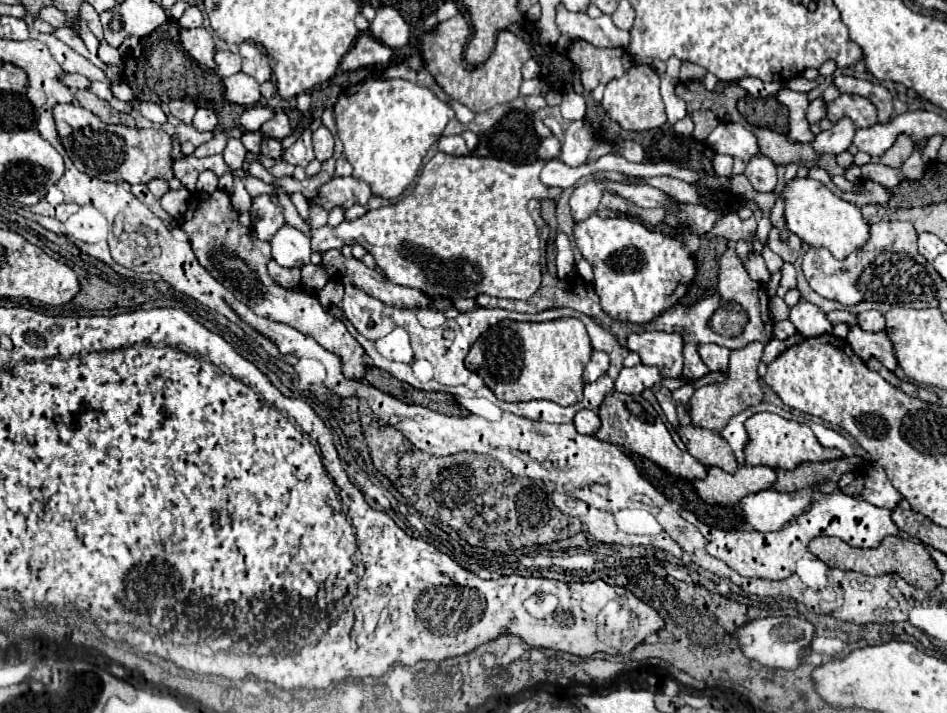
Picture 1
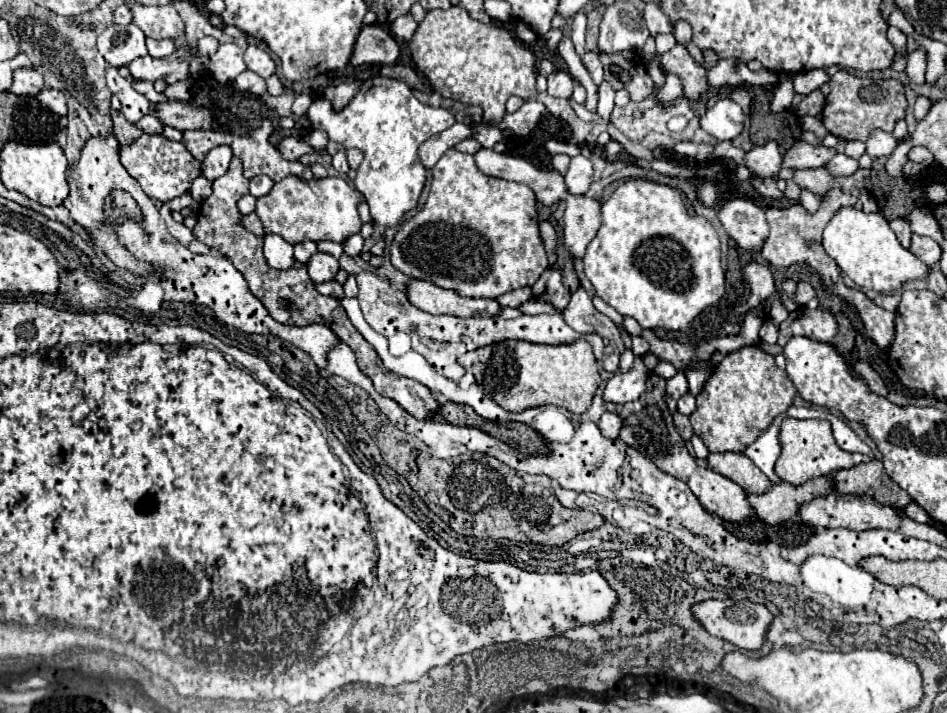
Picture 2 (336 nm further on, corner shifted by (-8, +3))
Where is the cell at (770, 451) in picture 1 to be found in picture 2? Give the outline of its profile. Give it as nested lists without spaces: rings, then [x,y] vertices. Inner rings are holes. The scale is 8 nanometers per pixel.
[[[786,418],[780,426],[780,444],[782,444],[782,454],[774,466],[774,472],[784,482],[790,482],[790,484],[804,484],[810,478],[828,476],[828,474],[834,474],[836,470],[858,466],[864,460],[862,454],[850,454],[836,446],[830,430],[830,422],[826,420]]]

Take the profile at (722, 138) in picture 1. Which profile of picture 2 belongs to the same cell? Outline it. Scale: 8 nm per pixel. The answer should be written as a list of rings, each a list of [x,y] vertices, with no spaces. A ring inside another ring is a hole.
[[[730,98],[718,100],[706,114],[700,118],[700,126],[712,134],[718,142],[722,140],[734,140],[742,132],[744,114],[742,108],[732,102]]]

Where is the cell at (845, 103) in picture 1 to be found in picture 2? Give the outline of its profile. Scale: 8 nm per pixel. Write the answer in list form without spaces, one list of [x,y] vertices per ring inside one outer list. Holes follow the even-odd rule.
[[[846,70],[836,72],[830,78],[830,94],[822,110],[822,124],[826,130],[842,140],[866,140],[876,128],[892,132],[896,122],[904,118],[902,112],[902,84],[898,80],[868,80],[858,78]]]

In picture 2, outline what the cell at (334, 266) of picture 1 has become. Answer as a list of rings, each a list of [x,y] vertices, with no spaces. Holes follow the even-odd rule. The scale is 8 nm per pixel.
[[[410,280],[406,286],[408,300],[428,314],[452,316],[496,316],[500,304],[490,298],[464,298],[452,290],[438,288],[426,280]]]

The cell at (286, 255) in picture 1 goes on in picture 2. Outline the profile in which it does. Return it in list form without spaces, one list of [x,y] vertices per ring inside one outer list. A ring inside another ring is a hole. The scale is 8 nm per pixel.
[[[316,252],[312,254],[312,260],[308,260],[308,274],[312,282],[328,282],[334,278],[338,272],[338,260],[326,252]]]

